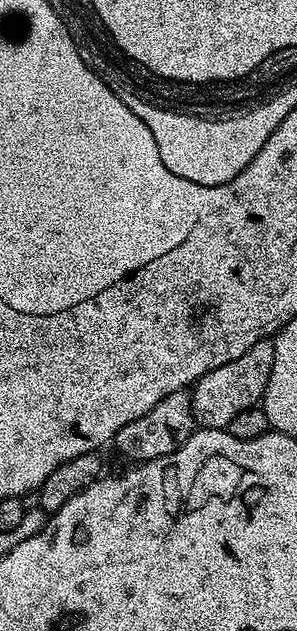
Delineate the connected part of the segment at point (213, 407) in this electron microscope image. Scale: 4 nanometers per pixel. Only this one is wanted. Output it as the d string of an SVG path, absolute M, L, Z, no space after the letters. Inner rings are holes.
M272 339L258 341L250 345L250 349L242 353L242 357L236 358L235 361L226 361L226 365L218 365L218 369L210 369L210 373L206 373L190 388L192 412L197 424L201 428L227 428L228 423L234 421L238 413L242 413L242 409L255 407L263 400L264 390L273 369L274 342Z

